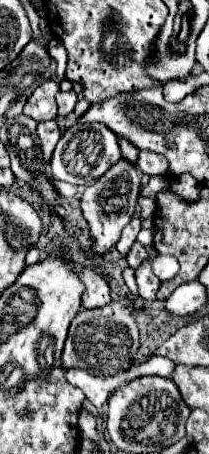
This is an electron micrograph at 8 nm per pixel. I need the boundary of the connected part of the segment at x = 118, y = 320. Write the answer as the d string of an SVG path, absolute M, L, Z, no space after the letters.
M111 301L107 307L99 309L81 309L69 327L69 335L63 349L63 367L79 367L89 373L99 375L117 375L127 371L135 363L139 351L139 331L131 311Z

